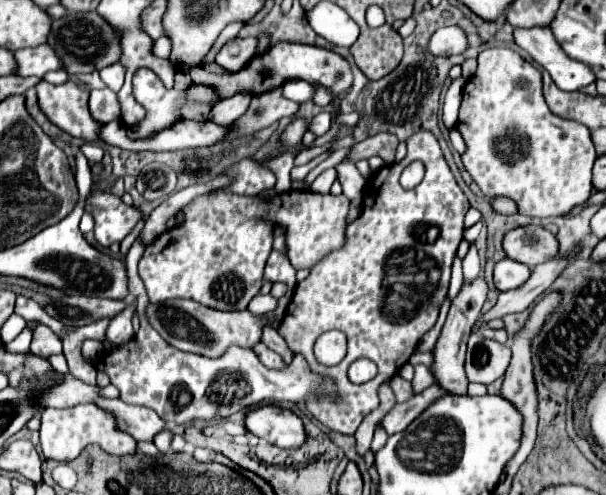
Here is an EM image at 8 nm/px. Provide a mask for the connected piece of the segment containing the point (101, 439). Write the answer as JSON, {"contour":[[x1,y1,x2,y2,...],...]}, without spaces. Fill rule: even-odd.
{"contour":[[78,404,72,408,44,408,42,426,40,426,40,444,46,458,68,462,74,460,88,444,98,444,104,452,114,456,136,454,138,442,132,436,118,428,118,420,110,410,104,410,96,404]]}

